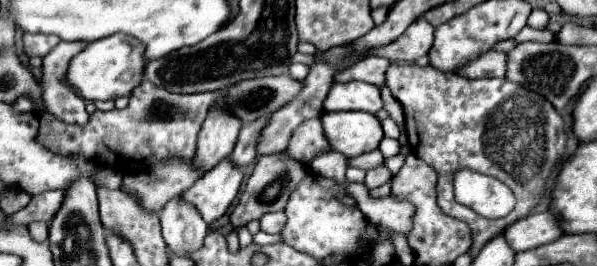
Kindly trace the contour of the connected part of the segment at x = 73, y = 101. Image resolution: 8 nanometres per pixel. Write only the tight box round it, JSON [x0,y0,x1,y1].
[43,42,87,124]

